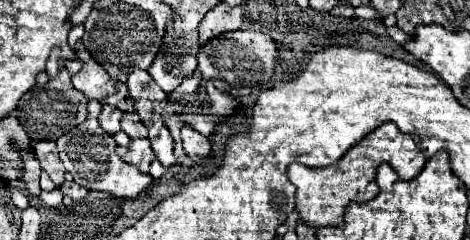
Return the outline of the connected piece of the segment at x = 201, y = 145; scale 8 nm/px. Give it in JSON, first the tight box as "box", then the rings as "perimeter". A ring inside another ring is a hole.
{"box":[181,126,211,162],"perimeter":[[[183,126],[181,128],[181,138],[183,138],[183,150],[193,158],[193,162],[201,162],[203,156],[207,156],[211,152],[211,144],[209,140],[199,134],[197,130],[193,130],[191,126]]]}

